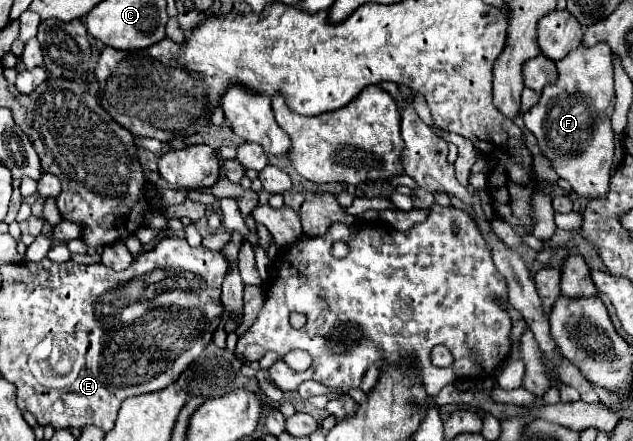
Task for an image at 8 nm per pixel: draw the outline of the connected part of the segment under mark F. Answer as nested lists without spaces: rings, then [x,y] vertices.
[[[599,42],[599,46],[583,46],[571,50],[563,60],[557,62],[557,80],[551,86],[545,86],[541,100],[523,114],[527,130],[533,132],[537,144],[545,158],[549,158],[553,170],[559,178],[571,184],[571,190],[579,198],[603,198],[609,190],[611,178],[611,160],[613,160],[613,128],[611,128],[611,110],[615,108],[615,90],[613,90],[613,66],[611,50]]]

